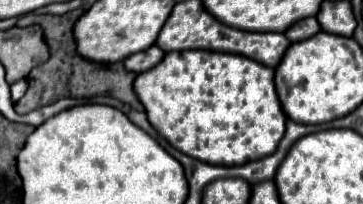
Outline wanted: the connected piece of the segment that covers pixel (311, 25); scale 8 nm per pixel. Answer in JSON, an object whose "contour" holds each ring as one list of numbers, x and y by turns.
{"contour":[[305,17,305,19,297,21,297,23,293,23,293,25,285,31,285,35,287,35,287,37,289,37,289,41,293,43,293,41,309,39,309,37,313,37,313,35,315,35,315,33,319,33,319,31,321,31,319,21,317,21,315,17]]}

